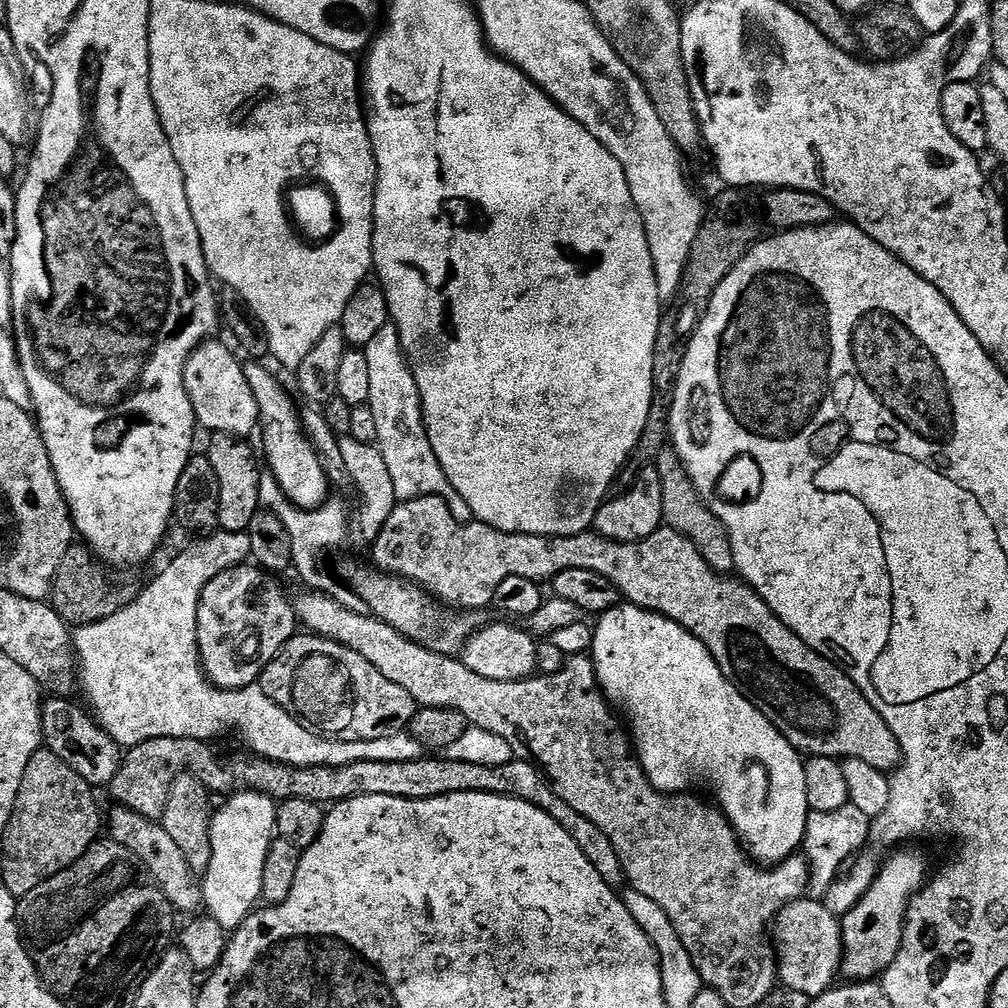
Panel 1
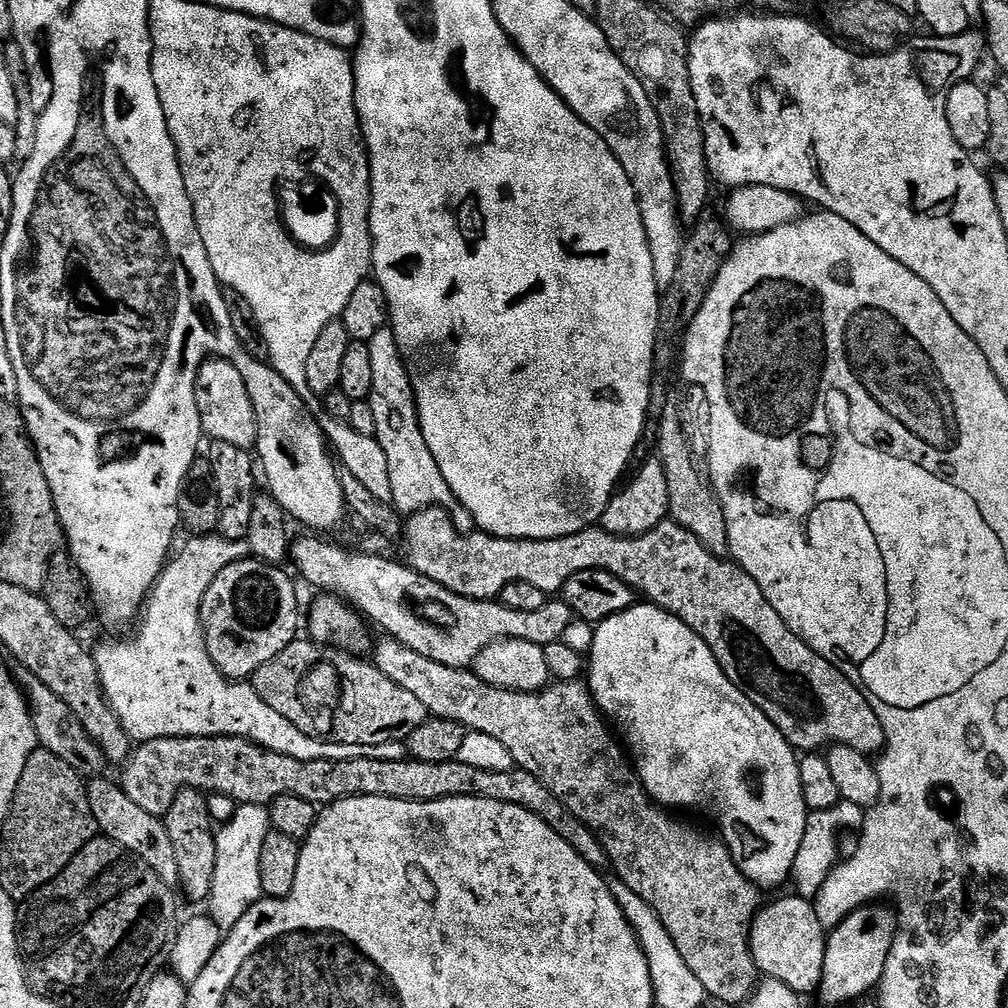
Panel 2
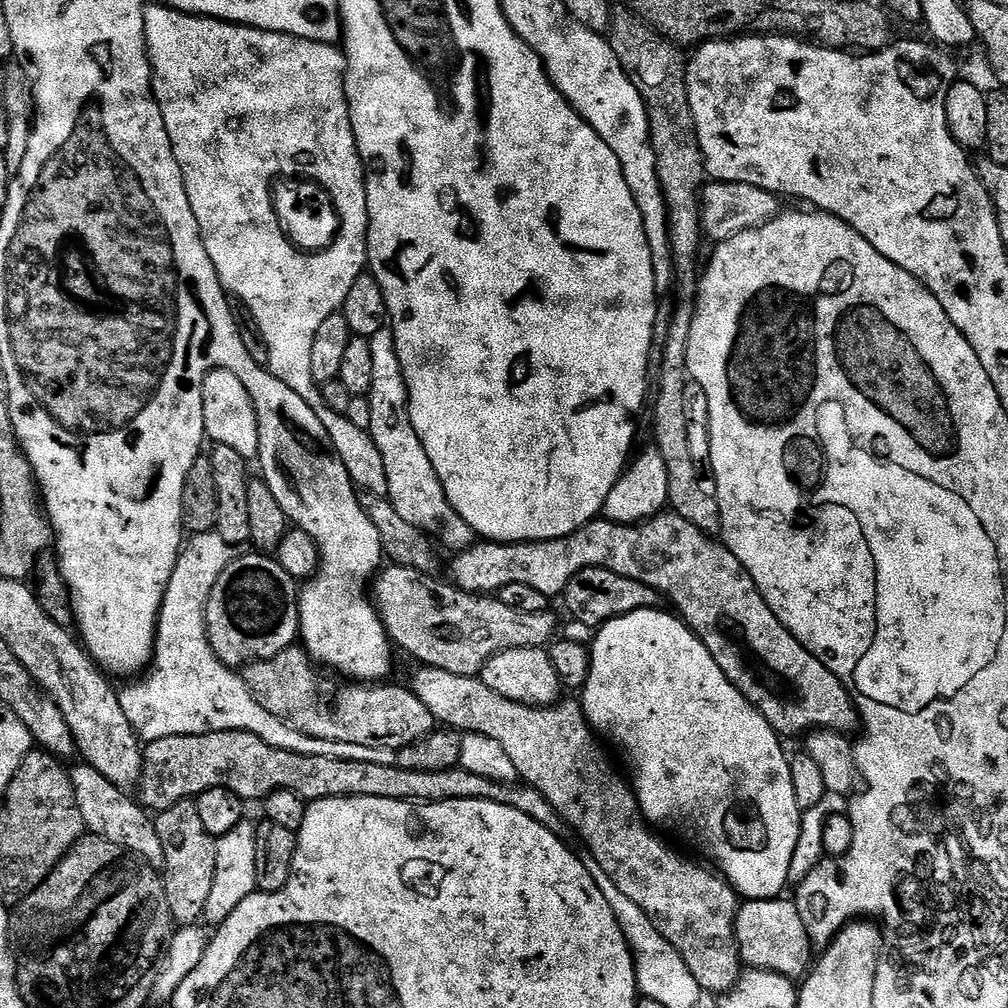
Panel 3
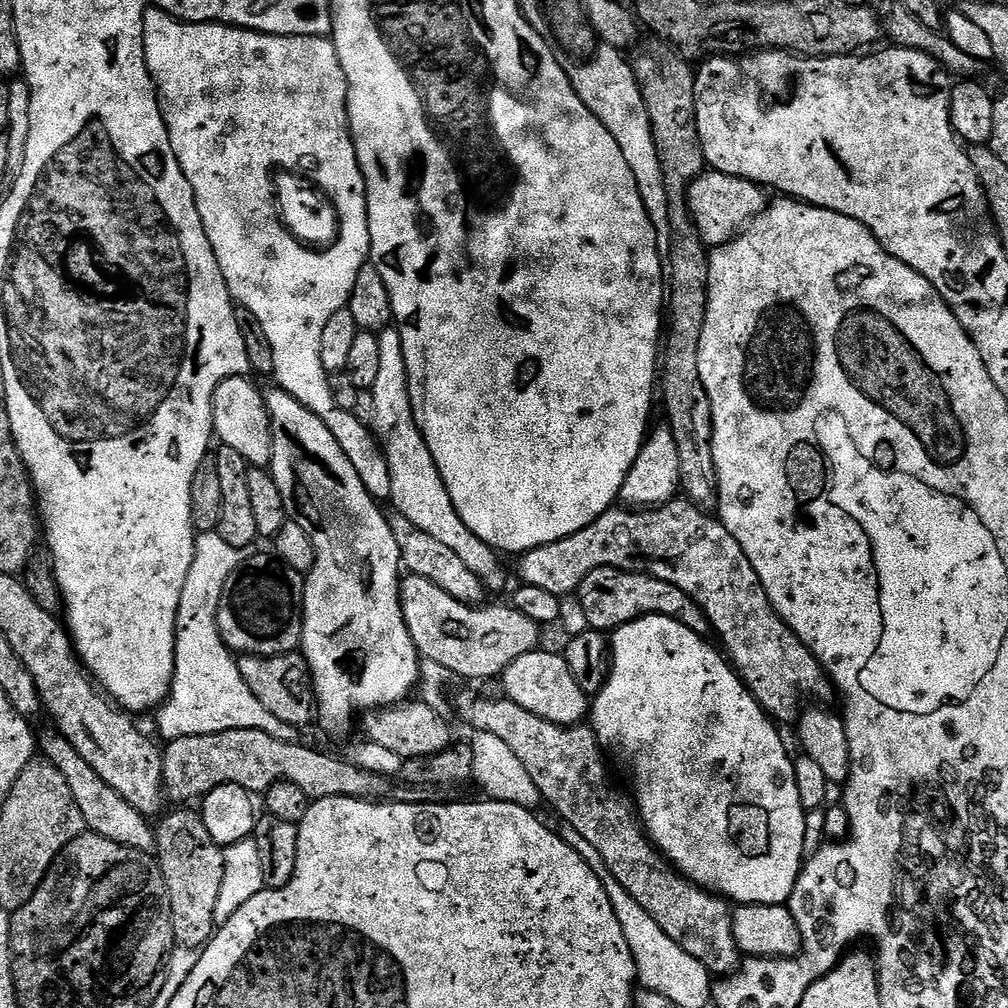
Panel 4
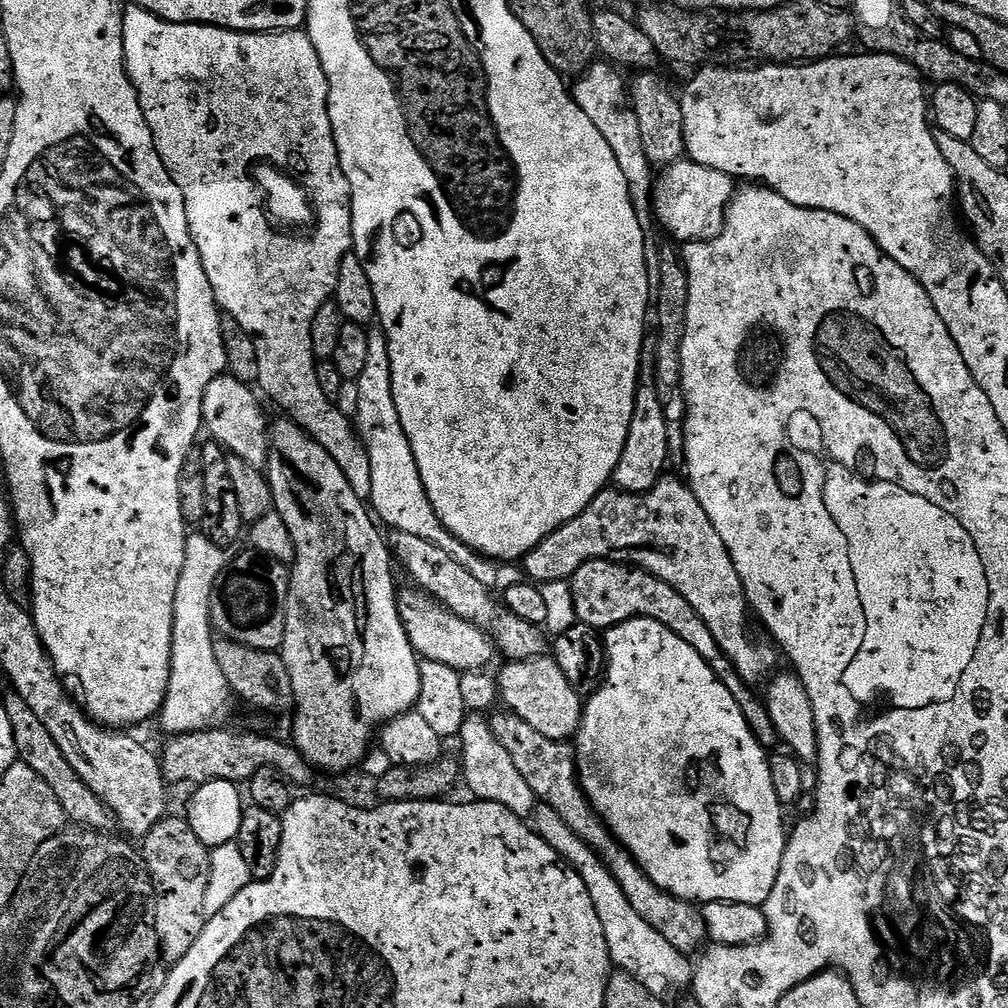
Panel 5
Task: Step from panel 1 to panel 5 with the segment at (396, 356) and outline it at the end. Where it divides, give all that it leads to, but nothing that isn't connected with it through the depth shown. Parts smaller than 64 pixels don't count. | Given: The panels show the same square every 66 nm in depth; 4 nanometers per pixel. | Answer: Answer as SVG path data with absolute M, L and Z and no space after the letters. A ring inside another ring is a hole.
M372 330L368 333L368 341L370 342L370 358L366 358L366 370L362 372L358 381L360 397L355 423L358 425L358 435L363 440L364 449L368 451L370 458L372 467L370 504L379 523L389 524L392 530L414 534L414 538L434 542L434 546L446 550L446 554L450 554L454 562L462 562L462 566L466 566L466 570L470 570L470 574L474 574L474 578L478 578L482 586L495 589L496 583L500 580L500 572L496 569L499 567L488 557L481 556L473 548L466 546L458 538L454 538L454 534L450 534L450 530L442 526L420 481L416 465L412 463L412 448L396 416L388 340L384 337L383 331Z

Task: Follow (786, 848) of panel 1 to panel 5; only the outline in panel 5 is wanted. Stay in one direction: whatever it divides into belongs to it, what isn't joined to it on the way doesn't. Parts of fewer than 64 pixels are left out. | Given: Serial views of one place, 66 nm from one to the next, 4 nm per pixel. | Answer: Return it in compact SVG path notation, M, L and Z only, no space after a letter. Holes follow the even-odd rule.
M627 620L618 626L607 629L603 633L602 639L606 645L606 675L602 681L602 686L597 688L595 692L587 697L586 703L582 708L582 721L580 724L580 731L578 733L578 741L575 745L574 751L576 760L580 770L580 784L584 787L584 794L588 801L592 803L593 810L601 816L608 829L611 830L613 836L619 840L621 846L627 850L638 862L638 866L650 878L650 882L654 882L654 886L658 886L663 892L668 892L671 896L678 897L679 900L690 900L697 905L703 906L705 904L713 904L714 902L726 902L727 904L754 904L763 906L770 898L774 886L778 882L778 874L782 866L782 858L784 851L788 845L789 833L784 832L784 812L786 812L785 805L781 804L778 794L774 788L774 778L772 777L772 762L769 753L766 751L764 745L758 742L758 738L750 730L750 726L746 722L746 718L742 714L742 710L738 706L738 702L734 698L734 694L730 694L730 690L726 690L726 686L714 674L712 667L707 664L703 658L698 654L698 650L694 650L694 646L690 646L690 642L682 642L682 638L678 638L678 634L674 634L674 630L670 630L666 626L662 626L662 622L654 622L653 620Z

